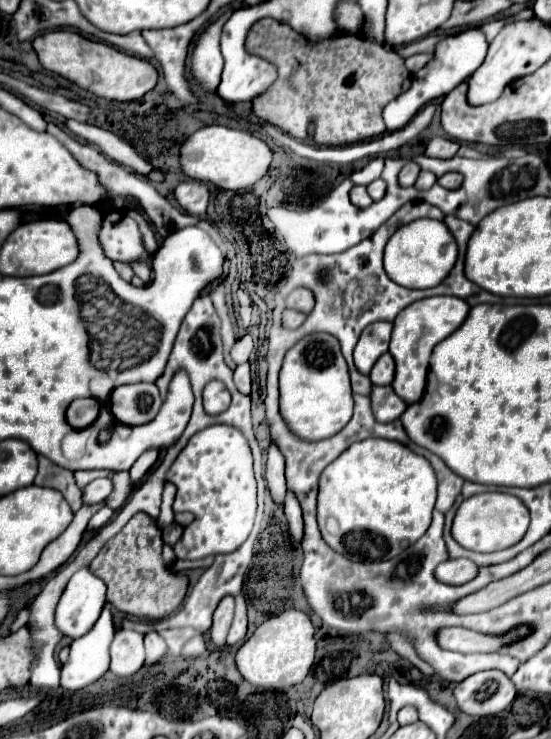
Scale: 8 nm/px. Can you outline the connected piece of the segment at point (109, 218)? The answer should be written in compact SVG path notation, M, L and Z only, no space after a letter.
M110 210L100 222L100 246L112 262L142 262L152 266L154 254L144 248L138 222L124 212Z

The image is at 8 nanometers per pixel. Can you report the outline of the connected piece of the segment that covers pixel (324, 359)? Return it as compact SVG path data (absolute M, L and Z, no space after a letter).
M316 332L286 352L280 370L280 412L292 432L304 440L330 438L350 422L352 406L348 366L334 336Z

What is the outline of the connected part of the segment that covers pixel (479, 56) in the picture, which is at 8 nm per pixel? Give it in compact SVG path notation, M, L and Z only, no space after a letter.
M468 28L462 30L458 34L446 36L446 39L440 41L435 49L434 58L421 70L412 77L411 87L398 98L394 98L384 108L384 122L386 122L386 130L400 130L404 124L408 124L408 120L430 100L446 96L452 88L456 88L460 82L464 82L468 76L472 76L472 72L484 62L486 58L486 50L488 50L488 42L486 36L482 32L482 28Z

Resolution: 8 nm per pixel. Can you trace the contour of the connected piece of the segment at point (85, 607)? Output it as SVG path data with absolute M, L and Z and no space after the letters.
M88 566L80 568L68 582L58 608L56 626L64 636L80 638L98 620L106 602L106 584L96 578Z

